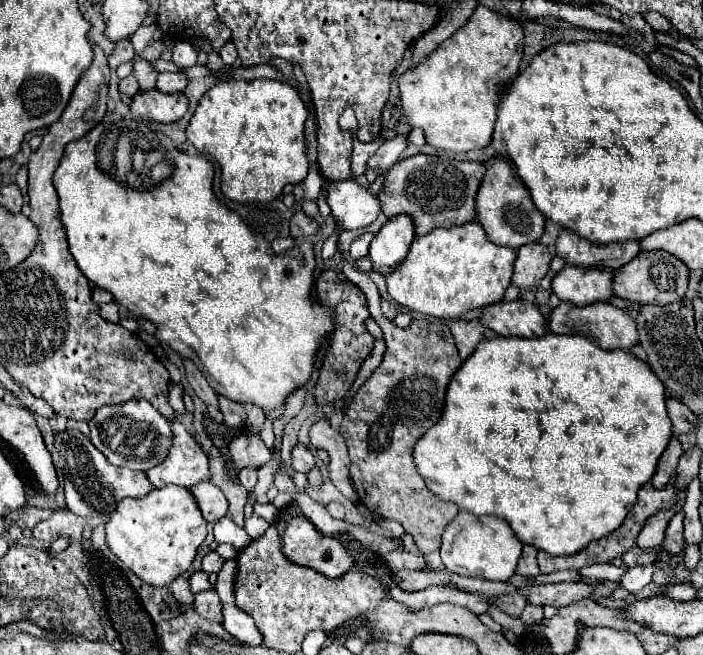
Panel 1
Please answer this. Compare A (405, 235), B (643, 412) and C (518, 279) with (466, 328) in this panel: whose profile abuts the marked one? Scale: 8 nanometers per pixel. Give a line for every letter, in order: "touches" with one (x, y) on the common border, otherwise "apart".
A: apart
B: touches (475, 348)
C: apart

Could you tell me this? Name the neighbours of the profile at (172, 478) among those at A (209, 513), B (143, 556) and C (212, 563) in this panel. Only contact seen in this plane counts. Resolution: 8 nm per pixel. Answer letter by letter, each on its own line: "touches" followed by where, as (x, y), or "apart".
A: touches (199, 482)
B: touches (172, 484)
C: apart

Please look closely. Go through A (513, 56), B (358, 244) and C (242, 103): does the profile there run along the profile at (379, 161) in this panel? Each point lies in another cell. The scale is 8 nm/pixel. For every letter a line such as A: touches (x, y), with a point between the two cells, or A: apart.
A: touches (405, 124)
B: apart
C: apart

